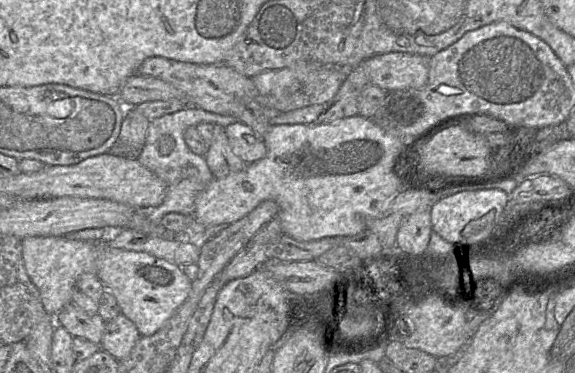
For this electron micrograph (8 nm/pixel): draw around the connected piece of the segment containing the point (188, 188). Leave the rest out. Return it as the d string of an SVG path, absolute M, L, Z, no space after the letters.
M187 106L182 110L163 115L150 122L146 143L137 160L167 185L167 193L163 202L149 211L152 219L158 220L160 223L161 218L170 212L193 216L198 195L210 184L214 177L205 157L192 152L186 144L184 132L189 126L197 126L202 122L225 128L231 124L228 116L208 112L197 106Z

